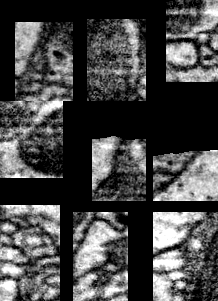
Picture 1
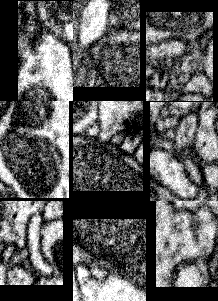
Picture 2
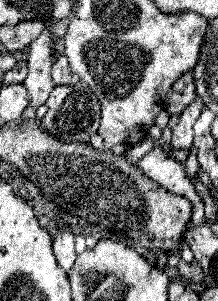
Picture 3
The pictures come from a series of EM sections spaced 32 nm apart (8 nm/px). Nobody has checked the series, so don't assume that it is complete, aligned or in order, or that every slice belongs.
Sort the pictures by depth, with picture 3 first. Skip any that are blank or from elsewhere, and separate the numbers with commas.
3, 1, 2

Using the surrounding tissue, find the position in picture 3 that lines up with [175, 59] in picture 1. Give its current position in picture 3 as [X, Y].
[16, 105]

